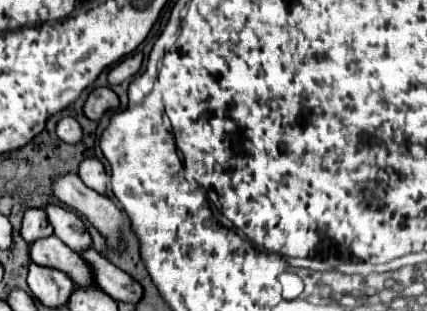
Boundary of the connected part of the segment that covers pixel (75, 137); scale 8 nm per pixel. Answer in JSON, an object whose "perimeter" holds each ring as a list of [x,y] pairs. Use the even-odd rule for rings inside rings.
{"perimeter":[[[64,116],[64,118],[58,122],[58,126],[56,126],[56,134],[58,134],[60,140],[64,140],[64,142],[68,142],[68,144],[76,144],[76,142],[80,142],[80,138],[82,138],[82,128],[80,128],[80,124],[78,124],[74,118]]]}

